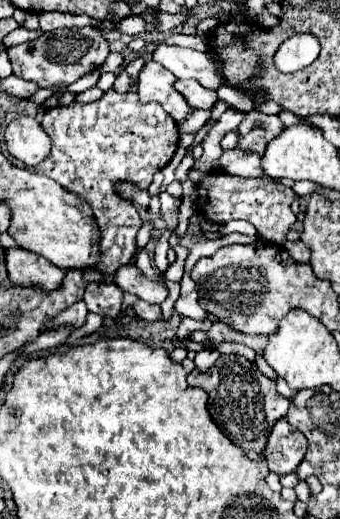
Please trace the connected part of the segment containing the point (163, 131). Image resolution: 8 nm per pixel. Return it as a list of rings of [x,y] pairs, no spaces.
[[[138,57],[126,65],[134,85],[130,93],[106,91],[102,99],[92,103],[70,103],[66,107],[46,109],[42,129],[52,141],[50,155],[36,167],[36,173],[60,183],[64,189],[80,195],[92,208],[102,231],[100,271],[114,275],[118,267],[128,265],[136,251],[136,233],[142,219],[130,201],[114,193],[114,183],[120,179],[132,181],[140,189],[148,189],[156,171],[164,169],[178,147],[178,127],[174,119],[158,103],[140,103],[136,81],[144,67]]]

